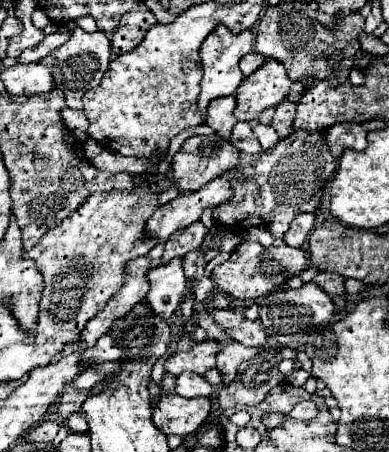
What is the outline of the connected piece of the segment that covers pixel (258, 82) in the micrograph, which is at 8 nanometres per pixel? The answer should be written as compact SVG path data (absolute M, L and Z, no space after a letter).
M265 62L235 90L237 120L255 120L265 108L277 106L289 92L291 78L279 62Z

